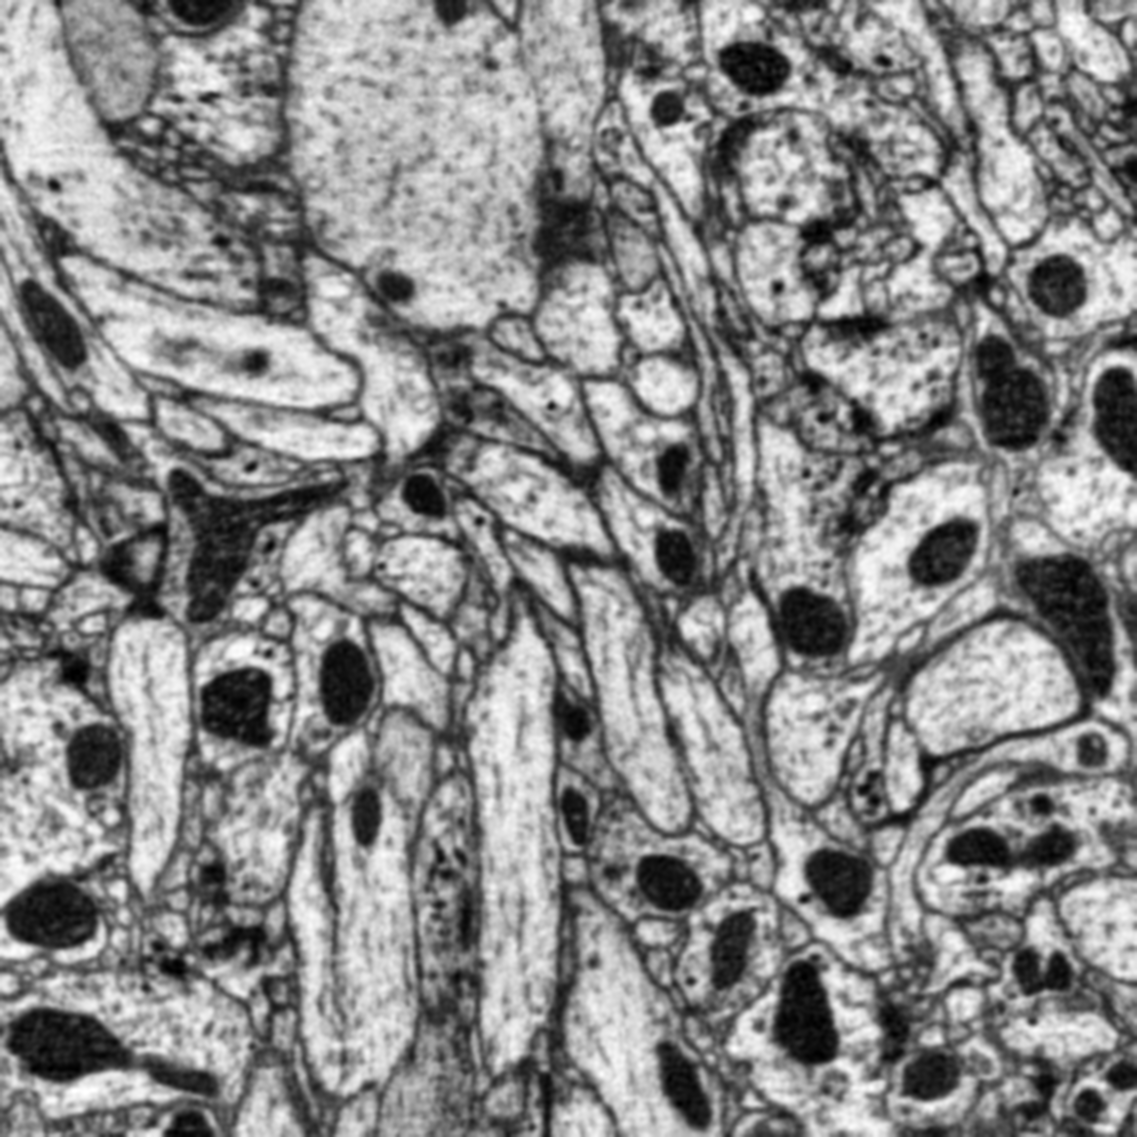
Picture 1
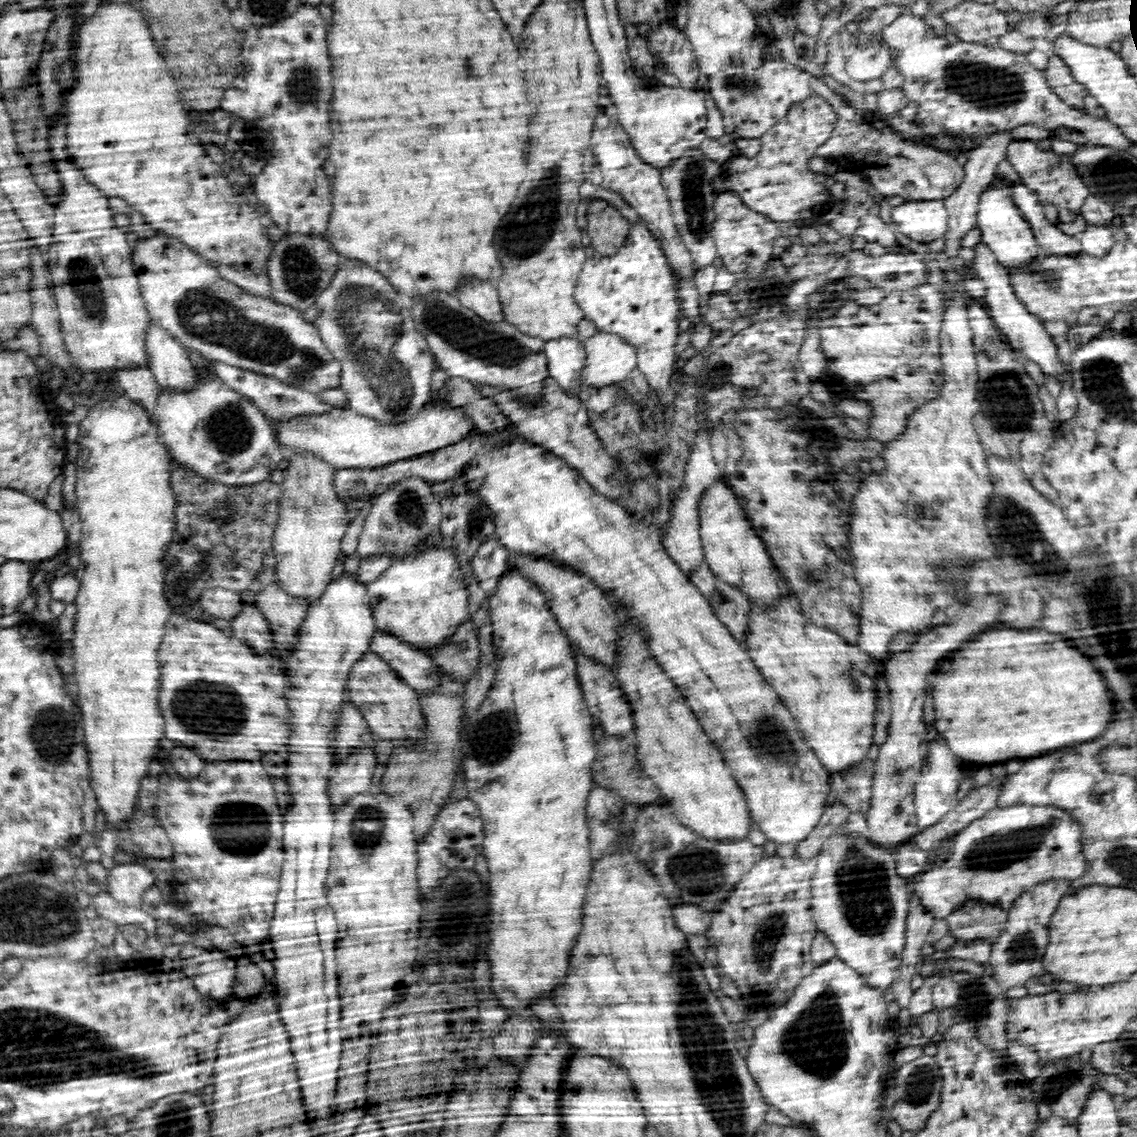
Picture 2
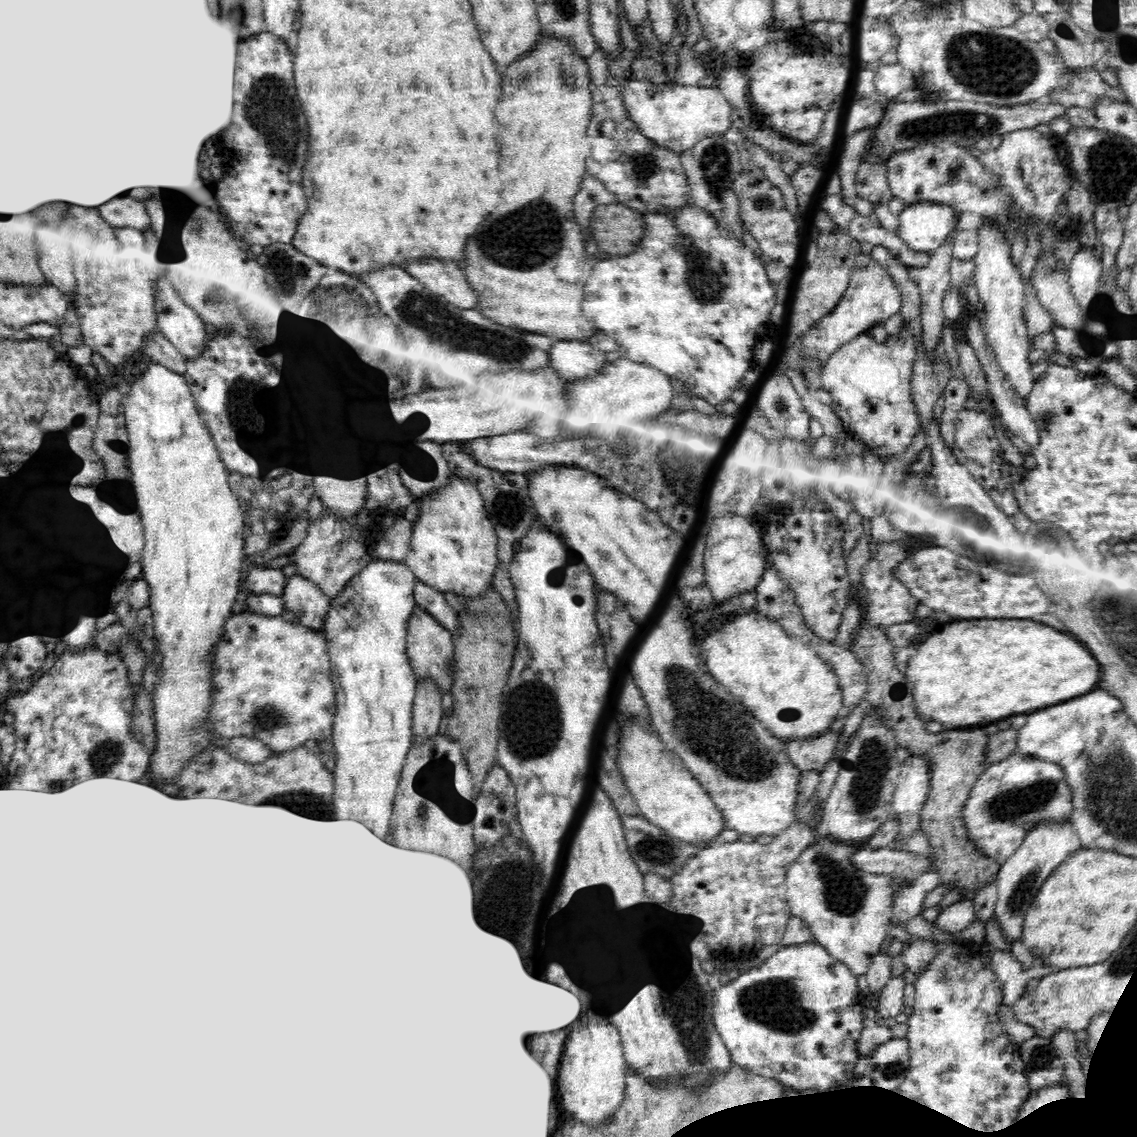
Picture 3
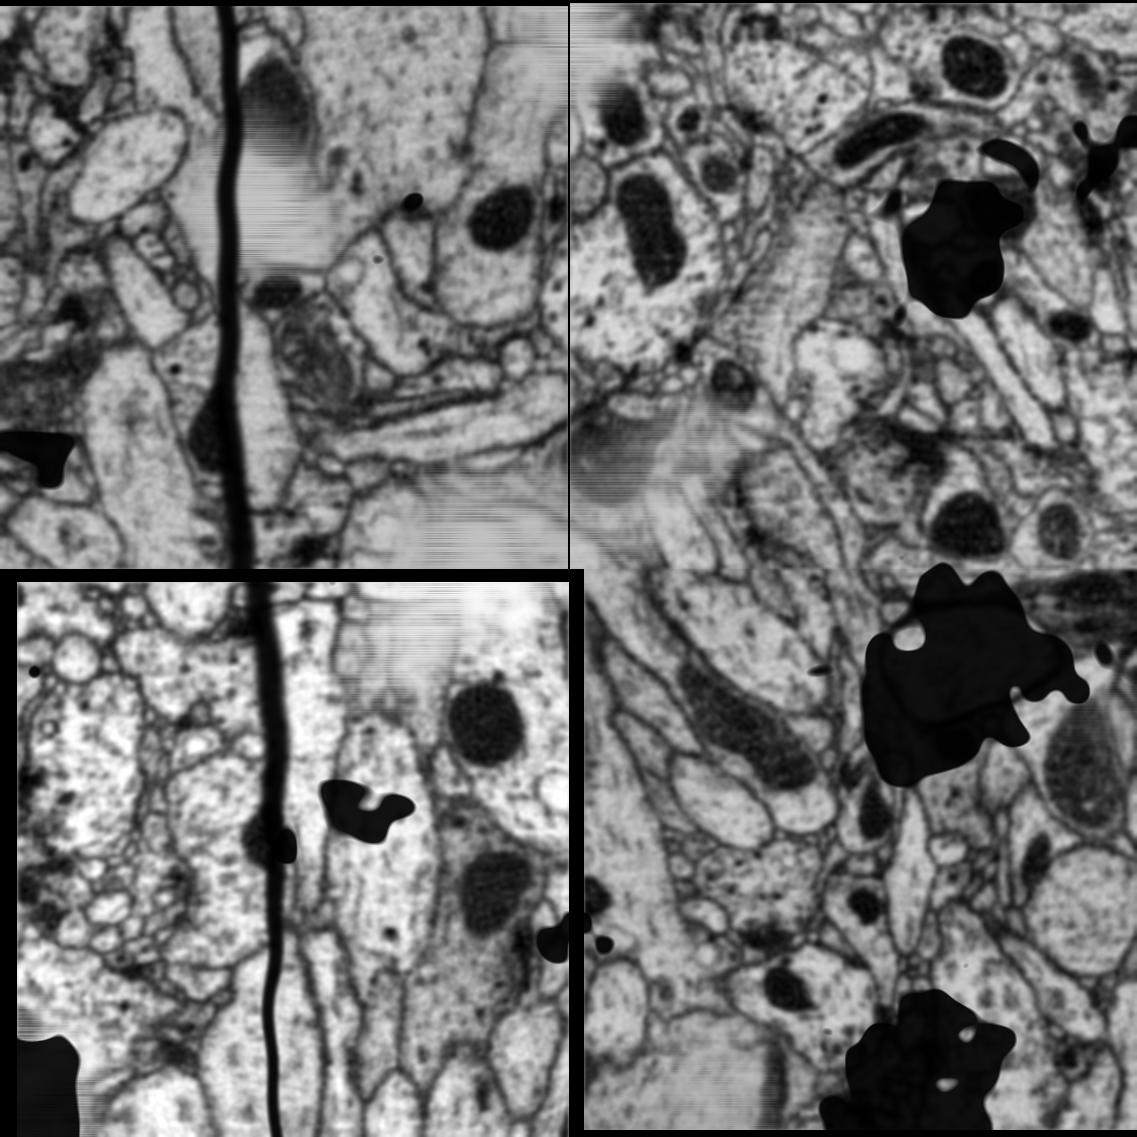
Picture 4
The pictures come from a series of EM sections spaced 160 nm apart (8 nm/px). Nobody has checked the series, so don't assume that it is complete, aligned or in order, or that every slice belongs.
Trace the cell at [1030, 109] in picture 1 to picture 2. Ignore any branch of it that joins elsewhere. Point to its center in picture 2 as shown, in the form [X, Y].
[980, 166]

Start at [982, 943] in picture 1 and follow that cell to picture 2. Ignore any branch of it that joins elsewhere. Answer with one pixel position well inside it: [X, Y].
[971, 921]

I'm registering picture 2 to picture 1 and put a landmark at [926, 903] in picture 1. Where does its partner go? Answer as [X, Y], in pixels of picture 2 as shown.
[934, 907]

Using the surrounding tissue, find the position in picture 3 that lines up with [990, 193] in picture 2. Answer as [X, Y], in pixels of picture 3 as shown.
[987, 188]

